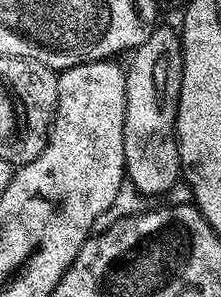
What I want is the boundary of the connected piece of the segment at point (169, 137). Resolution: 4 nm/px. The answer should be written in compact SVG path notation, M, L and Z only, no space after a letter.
M159 27L148 34L147 39L136 47L133 54L130 56L131 64L126 64L127 72L127 112L125 113L125 129L123 136L125 137L125 175L131 183L143 195L159 195L162 191L167 191L175 182L180 182L181 168L179 165L179 143L175 140L175 118L177 117L177 109L179 108L179 94L181 93L181 85L183 84L183 40L180 32L175 31L171 27Z

